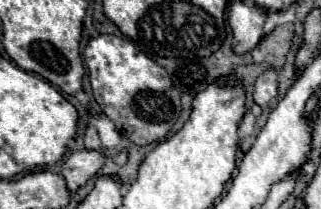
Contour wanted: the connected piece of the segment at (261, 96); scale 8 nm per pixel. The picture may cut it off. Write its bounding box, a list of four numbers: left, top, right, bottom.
[253,68,277,108]

